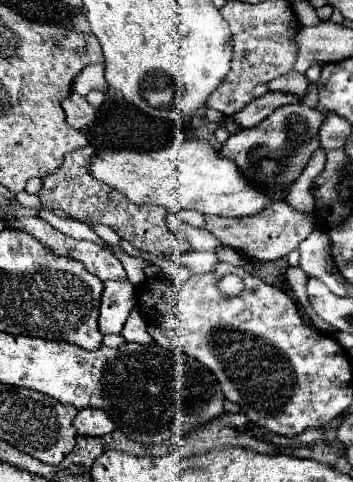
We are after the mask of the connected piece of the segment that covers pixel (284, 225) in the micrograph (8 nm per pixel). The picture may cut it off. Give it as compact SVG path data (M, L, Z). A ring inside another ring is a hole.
M276 200L264 212L260 212L256 216L246 216L246 218L206 216L206 230L212 236L216 236L224 246L242 250L244 254L248 254L256 260L278 260L282 256L288 256L292 250L298 248L298 244L302 240L308 238L308 234L314 230L314 216L300 214L300 212L292 210L286 202Z

